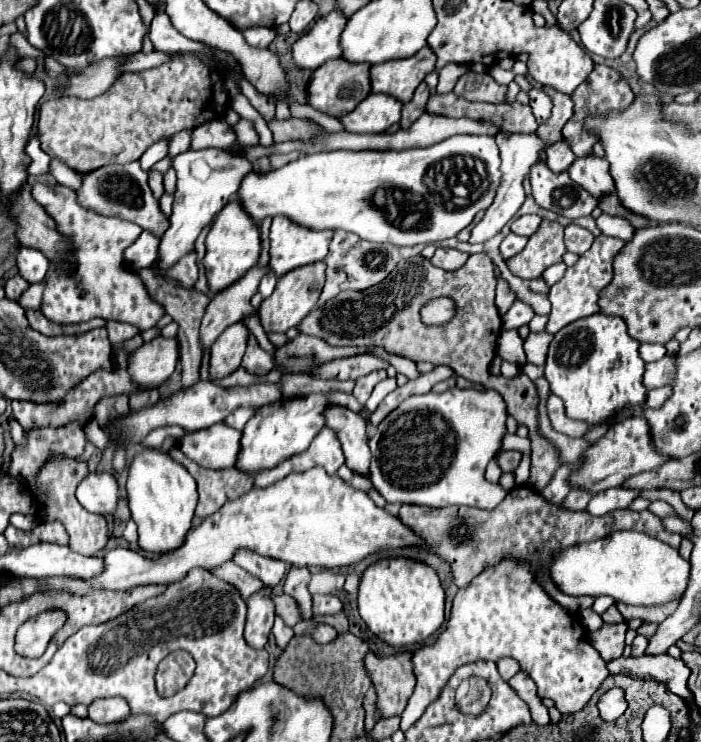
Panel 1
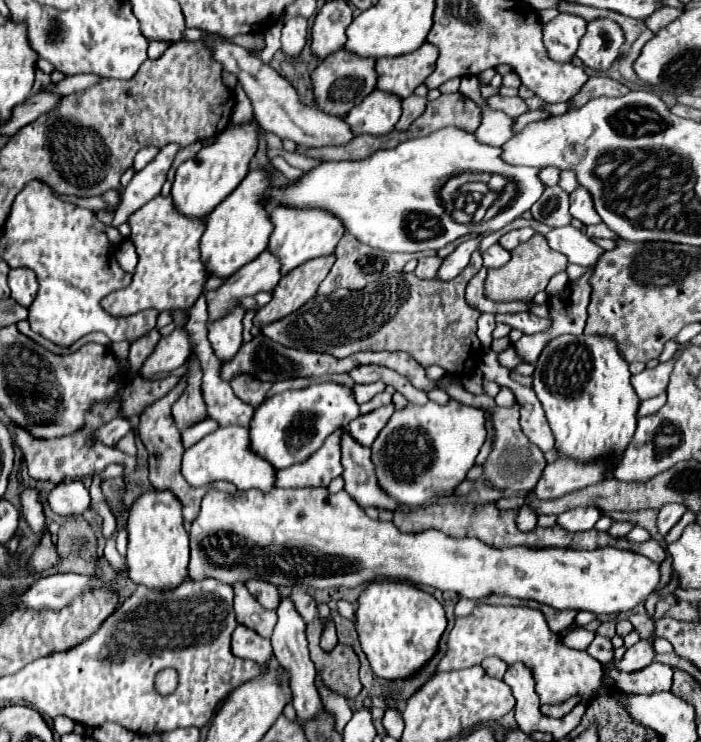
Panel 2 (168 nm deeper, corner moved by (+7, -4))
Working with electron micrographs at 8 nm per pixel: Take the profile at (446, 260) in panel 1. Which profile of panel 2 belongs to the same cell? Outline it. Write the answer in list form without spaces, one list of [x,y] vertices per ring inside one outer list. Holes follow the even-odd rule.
[[[427,256],[427,258],[419,258],[419,264],[415,268],[415,274],[419,278],[435,278],[439,266],[443,264],[443,258],[439,256]]]

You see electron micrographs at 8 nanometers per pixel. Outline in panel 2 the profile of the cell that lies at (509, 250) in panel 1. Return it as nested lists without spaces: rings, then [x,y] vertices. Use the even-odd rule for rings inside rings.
[[[493,244],[485,254],[483,254],[483,266],[485,268],[501,268],[509,262],[509,256],[511,252],[509,250],[503,250],[503,246],[499,244]]]

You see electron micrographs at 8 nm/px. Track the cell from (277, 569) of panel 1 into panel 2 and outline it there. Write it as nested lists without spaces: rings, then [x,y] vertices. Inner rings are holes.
[[[259,580],[245,582],[245,586],[265,608],[277,608],[279,606],[281,598],[279,598],[277,586],[271,586],[269,582],[259,582]]]

